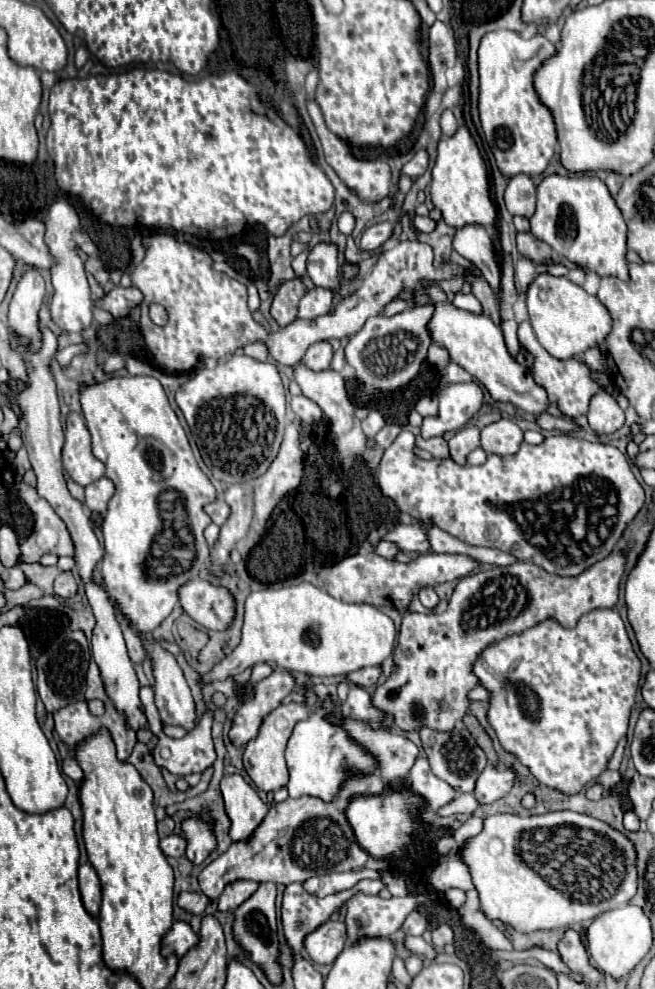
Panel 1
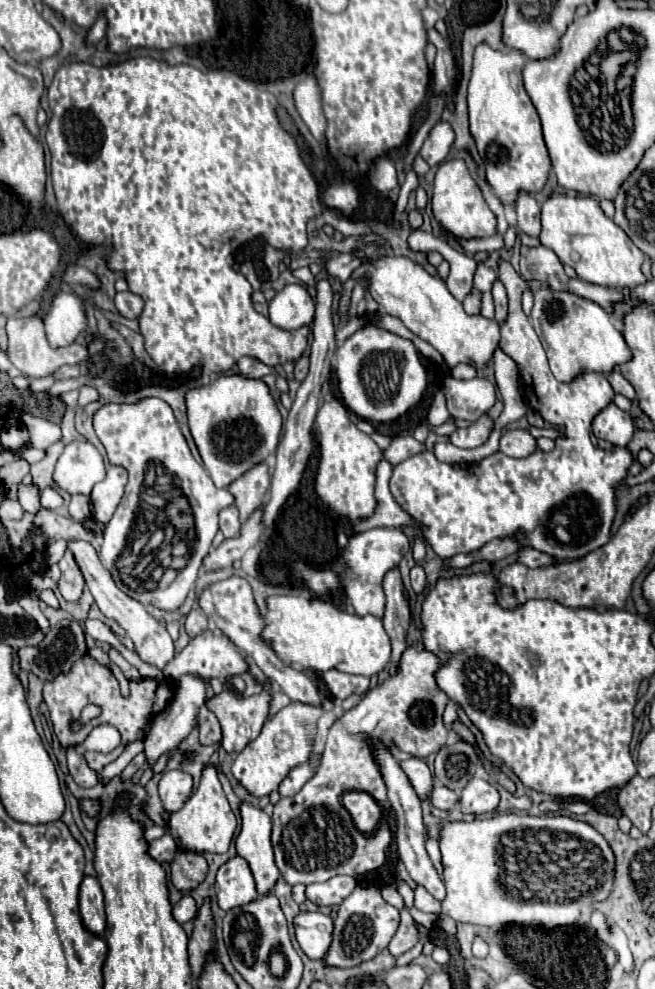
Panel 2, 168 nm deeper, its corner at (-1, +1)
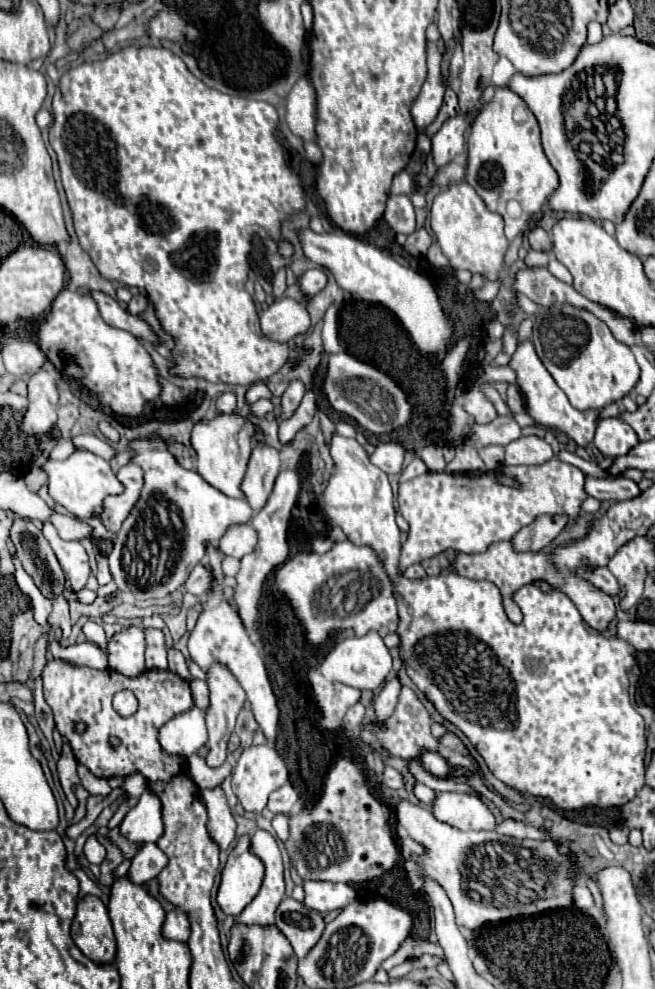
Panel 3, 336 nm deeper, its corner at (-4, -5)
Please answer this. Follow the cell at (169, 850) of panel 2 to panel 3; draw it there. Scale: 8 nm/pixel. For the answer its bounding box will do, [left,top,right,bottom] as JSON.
[127,844,167,884]

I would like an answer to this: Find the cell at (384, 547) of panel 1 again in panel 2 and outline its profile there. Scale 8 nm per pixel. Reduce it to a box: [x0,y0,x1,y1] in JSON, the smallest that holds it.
[382,566,410,674]

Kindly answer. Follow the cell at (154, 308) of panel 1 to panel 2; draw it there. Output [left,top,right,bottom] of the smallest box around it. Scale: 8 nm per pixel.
[114,292,144,318]

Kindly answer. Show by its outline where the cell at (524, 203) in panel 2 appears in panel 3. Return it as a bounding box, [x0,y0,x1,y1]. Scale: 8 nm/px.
[527,226,553,252]

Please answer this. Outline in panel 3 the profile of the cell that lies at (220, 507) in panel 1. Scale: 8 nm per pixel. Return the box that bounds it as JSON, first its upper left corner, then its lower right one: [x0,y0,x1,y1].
[219,524,257,558]

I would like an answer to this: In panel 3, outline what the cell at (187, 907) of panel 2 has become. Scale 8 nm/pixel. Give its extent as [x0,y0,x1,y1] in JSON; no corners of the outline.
[163,910,191,942]

